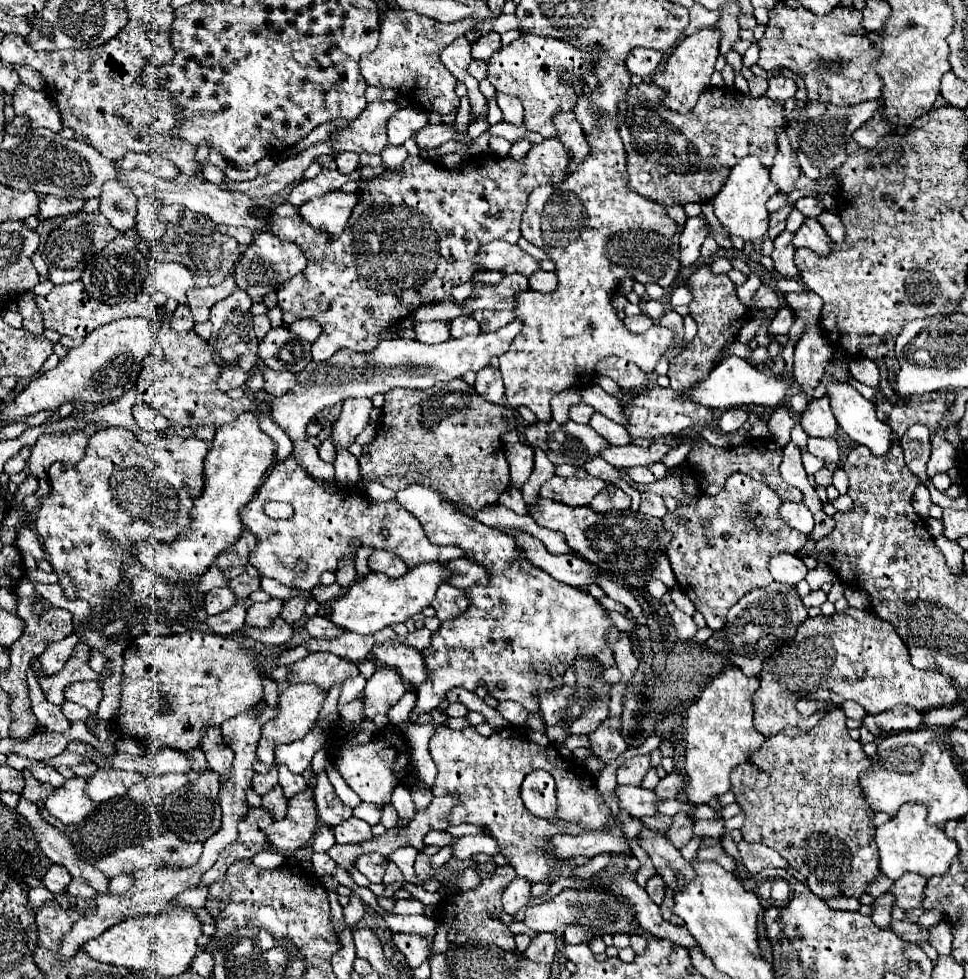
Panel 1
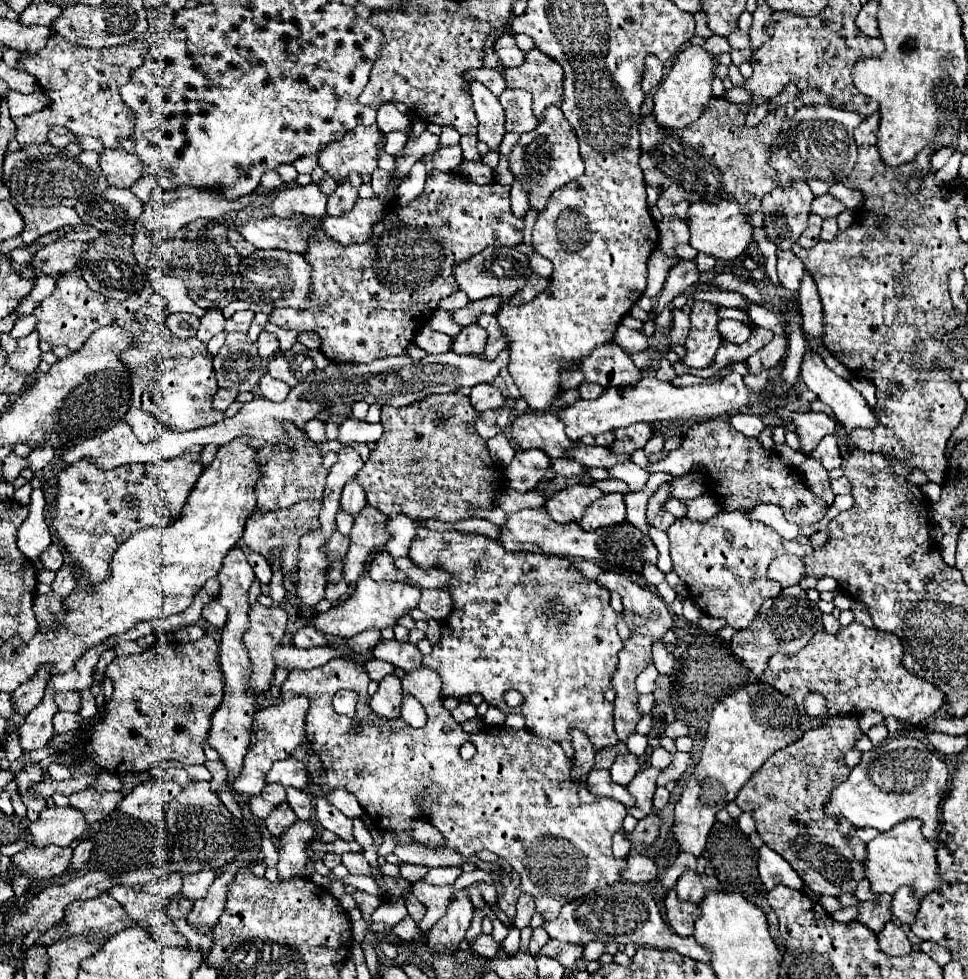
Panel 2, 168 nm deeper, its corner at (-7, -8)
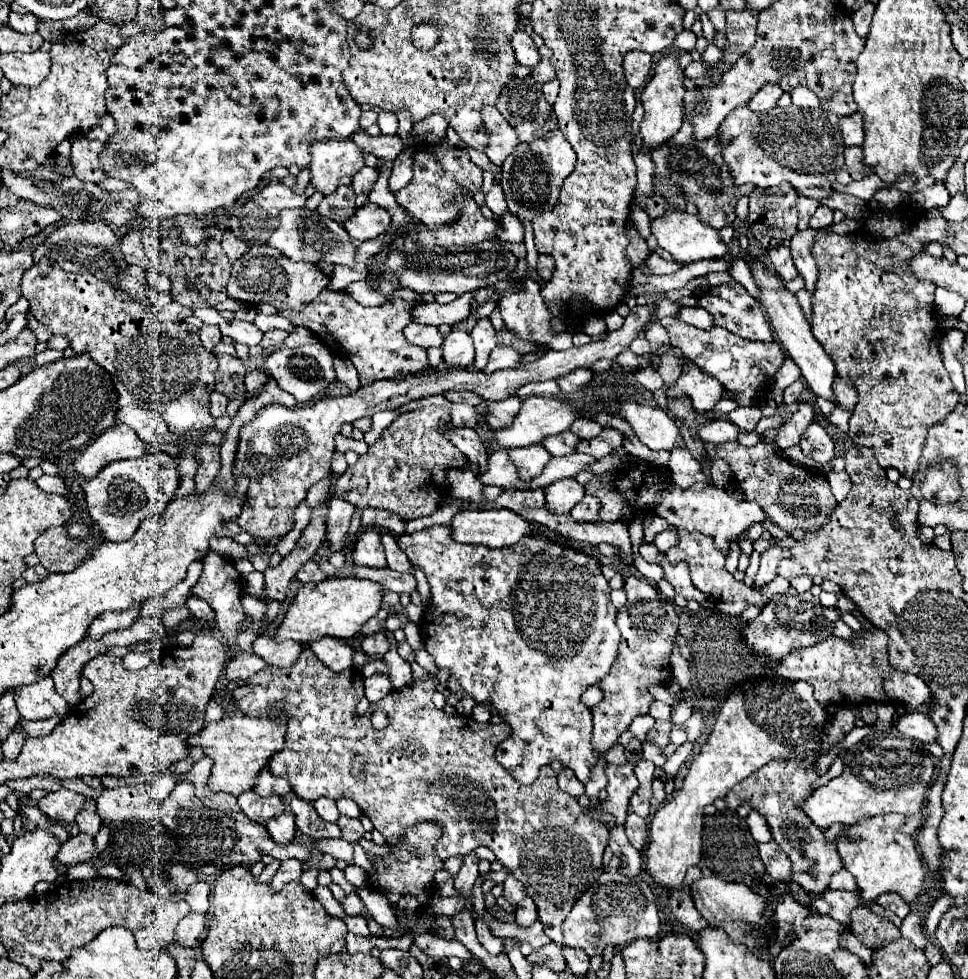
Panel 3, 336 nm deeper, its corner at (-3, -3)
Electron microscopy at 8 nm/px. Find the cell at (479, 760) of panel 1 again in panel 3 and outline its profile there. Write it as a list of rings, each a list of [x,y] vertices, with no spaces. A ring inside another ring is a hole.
[[[306,648],[294,666],[268,666],[264,672],[254,674],[246,686],[234,688],[232,696],[246,716],[274,716],[270,702],[278,700],[284,704],[284,712],[288,716],[286,744],[282,752],[272,756],[268,766],[272,774],[290,780],[292,790],[300,798],[310,802],[320,796],[334,800],[340,796],[352,798],[360,806],[362,814],[372,820],[374,828],[392,846],[404,842],[404,832],[426,818],[442,828],[442,836],[434,846],[434,852],[440,860],[466,856],[478,846],[488,846],[502,866],[526,886],[528,896],[536,902],[538,920],[542,922],[546,936],[556,944],[562,944],[562,922],[566,914],[584,894],[584,890],[588,890],[602,874],[602,854],[608,846],[608,826],[594,820],[592,810],[582,808],[576,798],[558,788],[556,772],[550,766],[540,768],[536,782],[518,784],[504,766],[498,766],[494,758],[498,744],[510,736],[512,728],[504,722],[480,724],[472,716],[446,716],[446,712],[432,704],[436,682],[436,676],[428,674],[426,680],[412,680],[402,690],[392,690],[386,698],[376,702],[372,710],[384,710],[390,718],[390,724],[384,730],[372,728],[370,712],[360,718],[356,714],[357,704],[364,697],[363,678],[352,670],[338,673],[330,670]],[[352,754],[362,754],[364,762],[368,764],[366,780],[352,778]]]

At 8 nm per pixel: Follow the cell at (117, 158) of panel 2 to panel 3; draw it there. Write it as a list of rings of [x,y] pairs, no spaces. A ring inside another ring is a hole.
[[[84,136],[76,138],[76,142],[72,144],[72,170],[74,170],[74,176],[80,178],[80,180],[86,180],[86,182],[100,184],[108,176],[106,170],[102,170],[100,158],[98,158],[98,154],[104,148],[106,146],[102,142],[84,140]]]

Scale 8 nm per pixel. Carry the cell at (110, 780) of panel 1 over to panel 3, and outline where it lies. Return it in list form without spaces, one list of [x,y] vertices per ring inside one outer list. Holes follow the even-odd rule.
[[[56,790],[56,792],[50,792],[46,794],[40,802],[38,802],[38,808],[54,818],[54,820],[60,820],[64,824],[70,824],[74,822],[74,818],[80,814],[80,810],[84,808],[84,802],[86,802],[86,796],[78,794],[78,792],[72,792],[72,790]]]

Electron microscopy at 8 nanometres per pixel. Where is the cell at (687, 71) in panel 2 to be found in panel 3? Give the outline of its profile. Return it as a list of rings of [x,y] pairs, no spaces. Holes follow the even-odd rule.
[[[666,54],[656,62],[654,68],[654,76],[650,78],[650,82],[644,86],[642,94],[640,94],[640,102],[644,106],[644,120],[640,124],[640,132],[642,132],[642,142],[646,148],[654,148],[664,144],[668,138],[672,138],[684,120],[684,72],[678,66],[678,56],[676,54]]]

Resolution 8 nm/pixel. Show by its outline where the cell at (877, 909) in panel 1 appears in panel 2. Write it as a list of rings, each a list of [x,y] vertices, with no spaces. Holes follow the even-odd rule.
[[[878,895],[876,901],[864,901],[858,903],[858,915],[856,921],[860,921],[862,925],[866,925],[870,931],[880,933],[880,929],[884,929],[884,925],[890,921],[892,913],[890,911],[892,896]]]

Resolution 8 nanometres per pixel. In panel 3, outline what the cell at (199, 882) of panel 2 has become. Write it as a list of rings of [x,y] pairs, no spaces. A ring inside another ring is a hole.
[[[204,880],[194,882],[188,892],[186,892],[186,902],[192,908],[192,912],[208,912],[208,894],[210,894],[210,886]]]

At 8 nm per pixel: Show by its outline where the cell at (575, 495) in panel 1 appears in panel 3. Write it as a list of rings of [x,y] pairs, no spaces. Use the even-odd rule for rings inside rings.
[[[562,478],[544,488],[546,504],[552,514],[570,514],[570,510],[584,498],[584,486],[574,478]]]

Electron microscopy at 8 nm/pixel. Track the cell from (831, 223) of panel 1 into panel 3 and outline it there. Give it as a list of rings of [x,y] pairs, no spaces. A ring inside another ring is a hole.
[[[820,206],[816,212],[814,212],[814,216],[810,218],[810,228],[826,228],[826,226],[830,226],[832,224],[832,210],[830,208],[824,208],[824,206]]]

